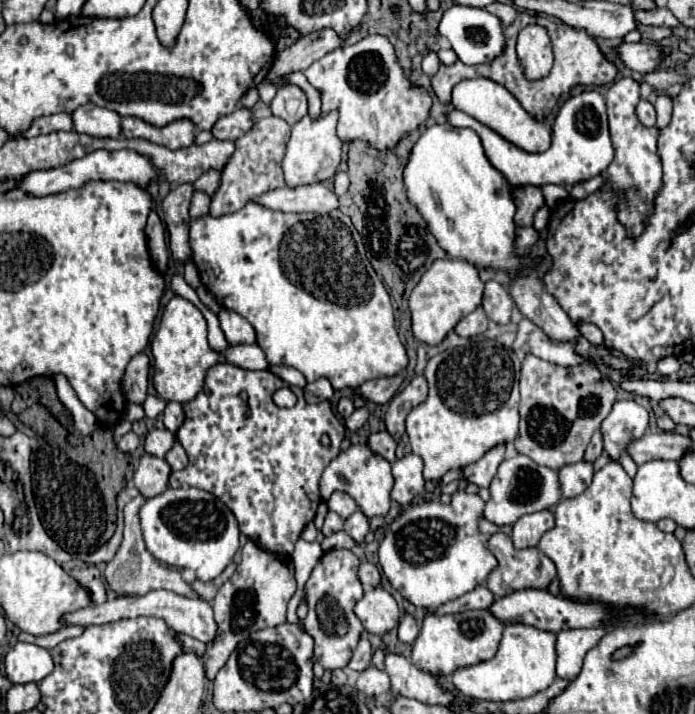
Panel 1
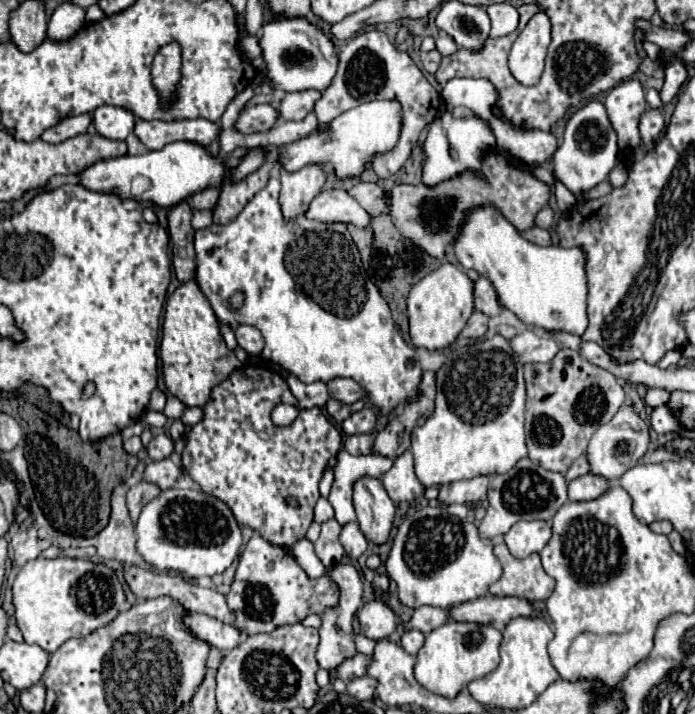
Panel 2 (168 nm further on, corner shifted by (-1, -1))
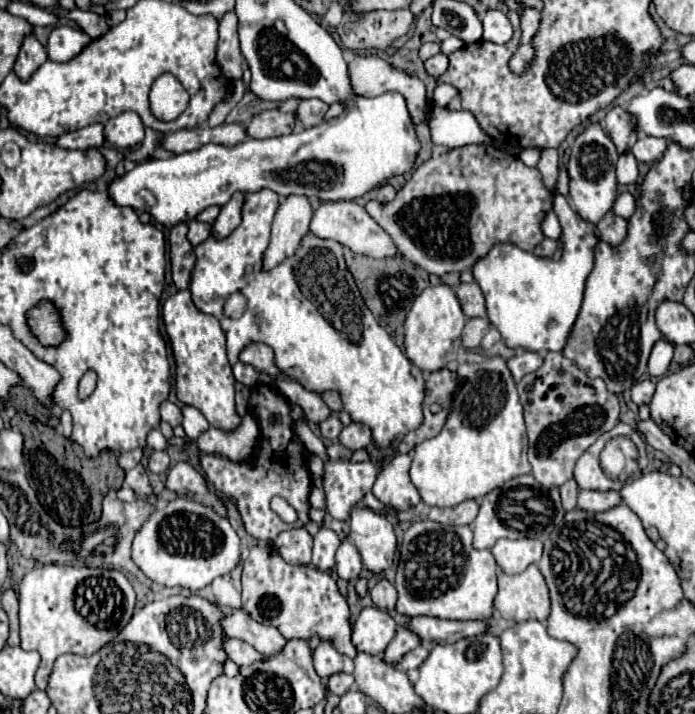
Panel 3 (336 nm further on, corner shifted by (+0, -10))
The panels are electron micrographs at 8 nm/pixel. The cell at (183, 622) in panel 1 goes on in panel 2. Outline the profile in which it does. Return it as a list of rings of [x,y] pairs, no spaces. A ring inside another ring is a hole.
[[[185,613],[183,623],[189,631],[193,631],[193,635],[197,635],[205,643],[209,643],[211,647],[217,647],[221,651],[231,651],[233,647],[237,647],[241,643],[241,635],[235,627],[221,623],[219,619],[213,619],[209,615]]]

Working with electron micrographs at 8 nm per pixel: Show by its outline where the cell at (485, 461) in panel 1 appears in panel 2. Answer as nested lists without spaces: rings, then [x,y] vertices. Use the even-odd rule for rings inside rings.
[[[477,475],[473,479],[463,479],[463,481],[453,481],[447,485],[441,485],[439,489],[439,501],[443,503],[481,503],[487,499],[487,487],[489,487],[489,477],[487,475]]]

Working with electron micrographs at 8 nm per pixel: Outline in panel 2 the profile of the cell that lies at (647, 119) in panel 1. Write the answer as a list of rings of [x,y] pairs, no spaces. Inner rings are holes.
[[[649,107],[639,121],[639,131],[641,131],[641,139],[645,145],[651,145],[655,139],[659,139],[659,135],[665,129],[665,121],[661,115],[661,109],[653,109]]]

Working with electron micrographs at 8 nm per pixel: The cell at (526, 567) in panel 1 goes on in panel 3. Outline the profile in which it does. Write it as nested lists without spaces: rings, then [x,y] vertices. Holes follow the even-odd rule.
[[[530,564],[522,574],[498,574],[498,596],[494,608],[502,618],[512,622],[540,620],[546,622],[550,612],[548,586],[536,564]]]

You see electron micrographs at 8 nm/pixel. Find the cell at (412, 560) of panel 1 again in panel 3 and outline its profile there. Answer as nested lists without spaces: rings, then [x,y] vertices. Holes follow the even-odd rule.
[[[432,520],[414,522],[406,532],[400,548],[400,562],[396,572],[398,604],[396,610],[404,616],[434,616],[444,620],[488,620],[494,612],[496,562],[490,550],[476,550],[472,546],[470,526],[442,526]]]

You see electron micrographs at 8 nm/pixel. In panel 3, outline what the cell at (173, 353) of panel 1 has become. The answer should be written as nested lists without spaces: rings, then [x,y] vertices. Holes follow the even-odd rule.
[[[180,290],[172,294],[162,306],[164,326],[172,344],[176,360],[176,394],[182,404],[198,408],[210,426],[232,432],[240,424],[240,416],[234,406],[234,376],[232,366],[226,358],[226,336],[214,316],[200,312],[192,298],[190,290]]]

